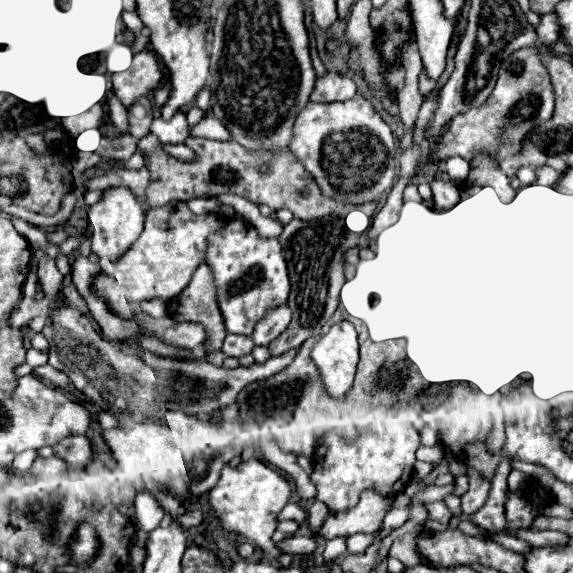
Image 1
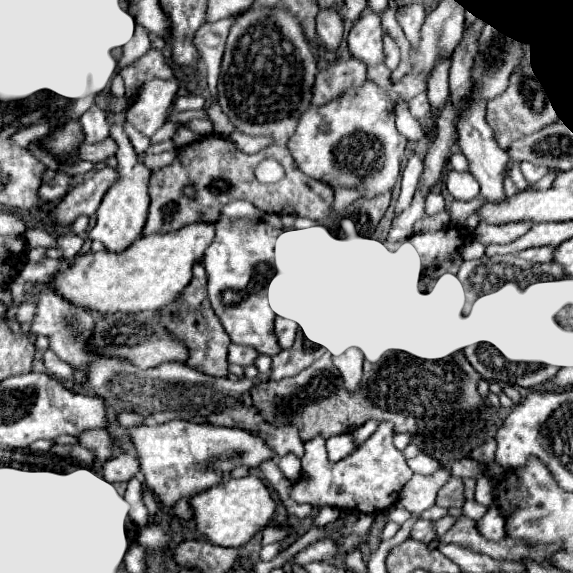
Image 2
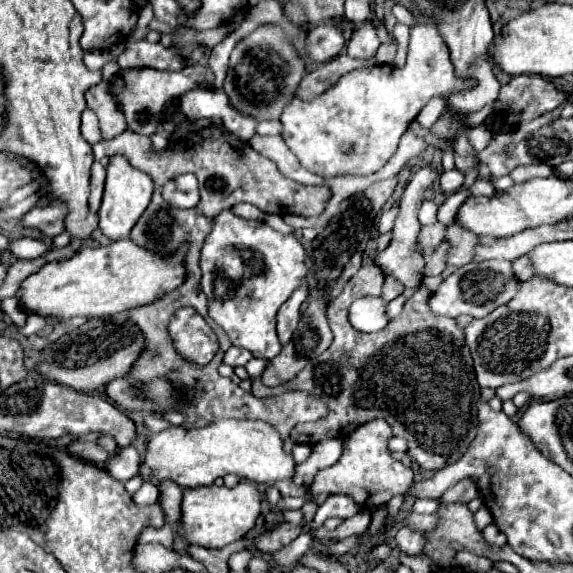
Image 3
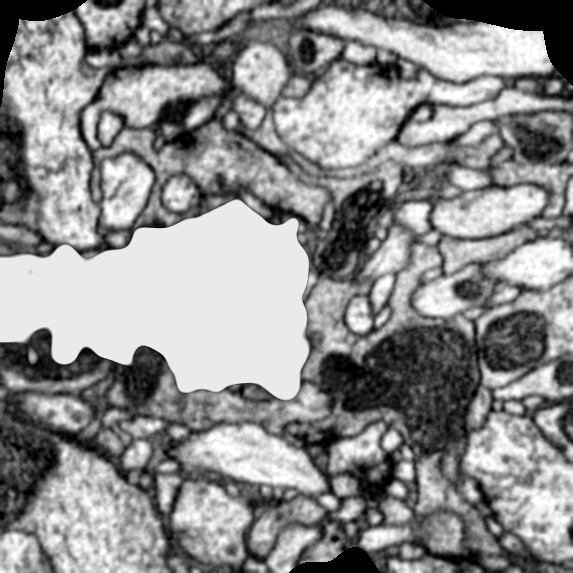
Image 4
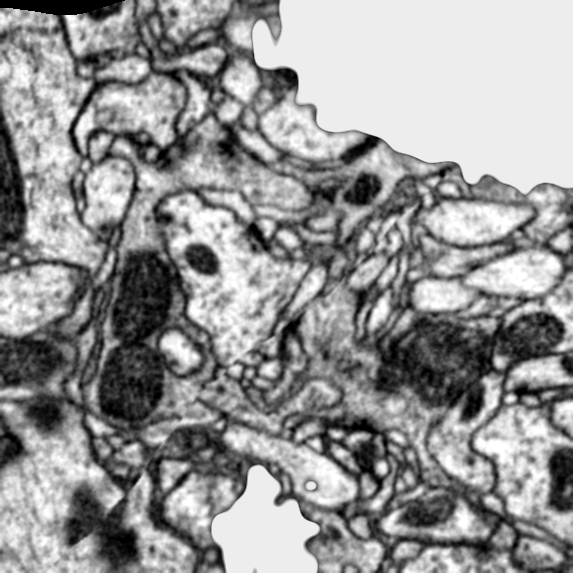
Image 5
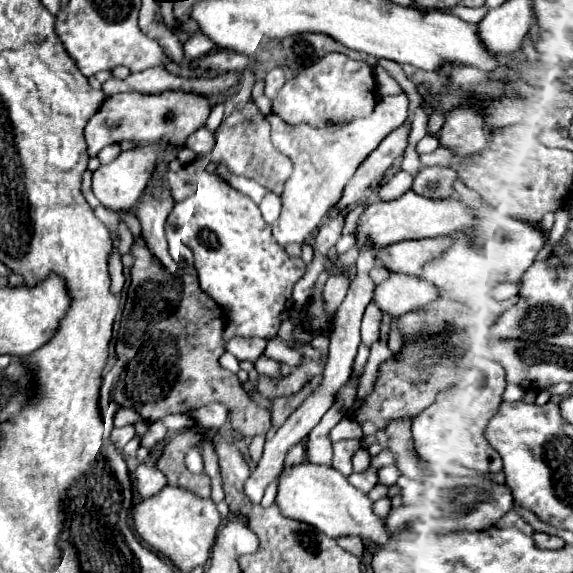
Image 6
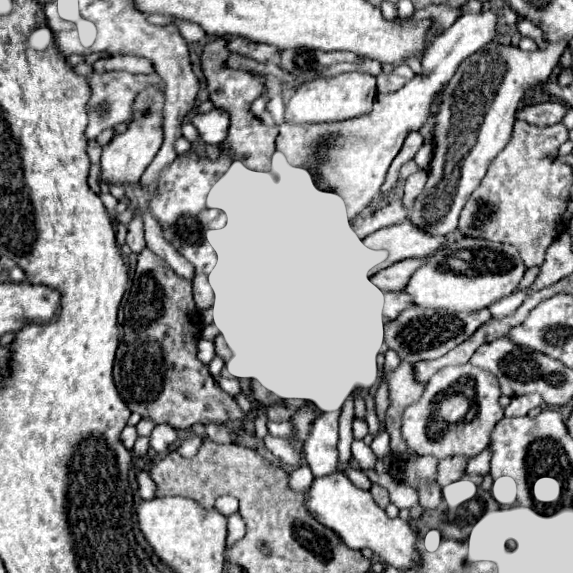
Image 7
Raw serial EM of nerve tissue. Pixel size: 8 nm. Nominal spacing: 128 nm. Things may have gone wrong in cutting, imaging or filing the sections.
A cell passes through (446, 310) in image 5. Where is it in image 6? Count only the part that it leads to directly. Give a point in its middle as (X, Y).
(403, 292)

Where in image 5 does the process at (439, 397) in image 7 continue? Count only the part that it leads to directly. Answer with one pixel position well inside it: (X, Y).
(450, 439)

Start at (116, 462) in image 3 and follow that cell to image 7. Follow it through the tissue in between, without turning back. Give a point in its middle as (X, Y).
(163, 437)

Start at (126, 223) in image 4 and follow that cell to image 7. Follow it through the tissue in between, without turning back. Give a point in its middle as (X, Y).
(123, 161)

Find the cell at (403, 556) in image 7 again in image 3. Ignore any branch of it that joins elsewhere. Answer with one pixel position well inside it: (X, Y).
(192, 458)

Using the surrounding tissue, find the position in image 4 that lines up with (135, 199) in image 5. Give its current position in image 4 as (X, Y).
(149, 186)

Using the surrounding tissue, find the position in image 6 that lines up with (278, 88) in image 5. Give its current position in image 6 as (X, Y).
(296, 66)

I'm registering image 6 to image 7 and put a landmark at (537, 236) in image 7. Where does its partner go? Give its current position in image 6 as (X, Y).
(543, 212)

